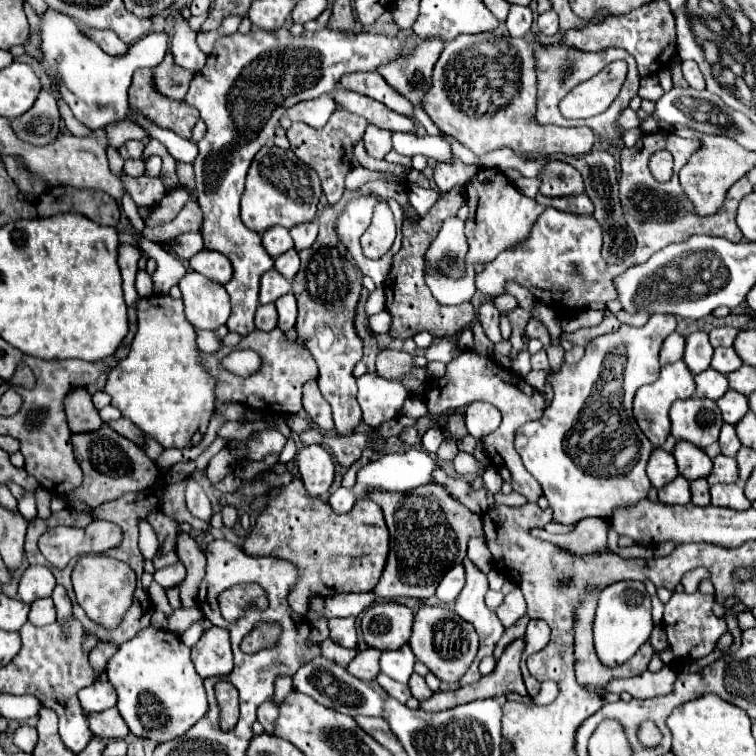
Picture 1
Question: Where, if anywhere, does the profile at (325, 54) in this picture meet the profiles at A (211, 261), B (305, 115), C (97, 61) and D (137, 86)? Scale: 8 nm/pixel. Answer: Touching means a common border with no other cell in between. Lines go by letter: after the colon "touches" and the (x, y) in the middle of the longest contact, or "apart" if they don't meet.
A: touches (227, 259)
B: touches (308, 99)
C: touches (197, 154)
D: touches (192, 106)

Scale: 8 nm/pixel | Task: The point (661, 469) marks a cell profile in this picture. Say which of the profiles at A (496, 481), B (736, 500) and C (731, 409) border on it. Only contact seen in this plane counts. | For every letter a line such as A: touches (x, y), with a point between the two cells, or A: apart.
A: apart
B: apart
C: apart

